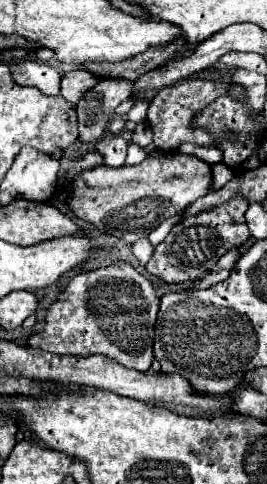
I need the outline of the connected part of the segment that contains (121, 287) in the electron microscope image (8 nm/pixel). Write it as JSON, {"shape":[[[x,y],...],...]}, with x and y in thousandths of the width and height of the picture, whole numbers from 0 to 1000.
{"shape":[[[446,541],[401,554],[371,554],[371,558],[266,574],[251,595],[176,636],[169,678],[109,694],[94,715],[154,719],[206,731],[288,731],[288,736],[386,731],[476,760],[498,760],[513,769],[551,769],[573,748],[573,694],[581,694],[573,678],[581,678],[588,645],[596,645],[596,616],[581,612],[573,587],[476,541]]]}

